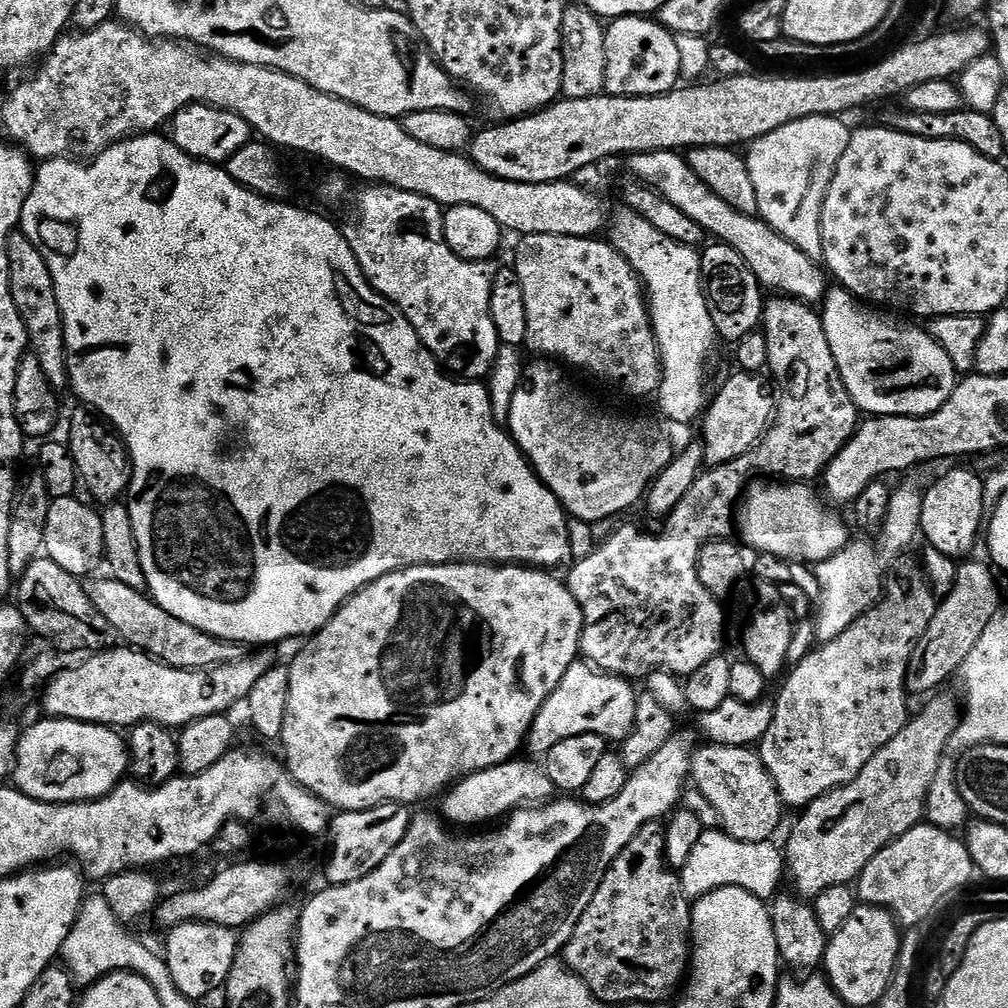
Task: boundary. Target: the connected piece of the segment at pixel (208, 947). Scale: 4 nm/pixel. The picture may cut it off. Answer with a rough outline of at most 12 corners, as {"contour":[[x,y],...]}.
{"contour":[[191,920],[167,933],[175,986],[199,1002],[234,966],[233,929]]}

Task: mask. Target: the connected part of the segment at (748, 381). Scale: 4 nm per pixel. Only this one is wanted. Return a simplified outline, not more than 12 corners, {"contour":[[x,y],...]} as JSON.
{"contour":[[741,371],[702,417],[704,463],[728,464],[768,431],[776,400]]}

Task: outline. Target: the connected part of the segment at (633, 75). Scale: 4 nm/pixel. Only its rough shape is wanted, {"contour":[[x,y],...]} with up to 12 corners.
{"contour":[[642,16],[605,27],[609,96],[681,83],[676,36]]}

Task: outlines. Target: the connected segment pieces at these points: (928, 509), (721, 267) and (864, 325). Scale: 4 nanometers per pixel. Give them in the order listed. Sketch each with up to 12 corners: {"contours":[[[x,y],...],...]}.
{"contours":[[[956,468],[926,488],[920,532],[953,558],[981,539],[984,480]],[[738,250],[700,252],[700,281],[721,341],[761,327],[766,292]],[[832,286],[824,329],[861,413],[929,416],[958,374],[927,330]]]}

